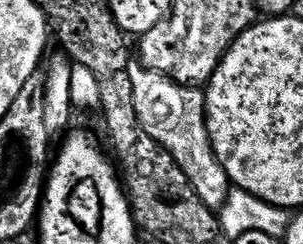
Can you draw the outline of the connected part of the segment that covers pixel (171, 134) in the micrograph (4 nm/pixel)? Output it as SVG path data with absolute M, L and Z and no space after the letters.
M138 61L129 65L129 77L133 77L133 105L137 105L139 127L171 154L173 161L181 165L181 173L189 177L189 185L193 185L197 197L205 201L210 211L218 213L233 190L233 184L213 153L207 128L206 94L200 88L186 87L167 75L151 71Z

